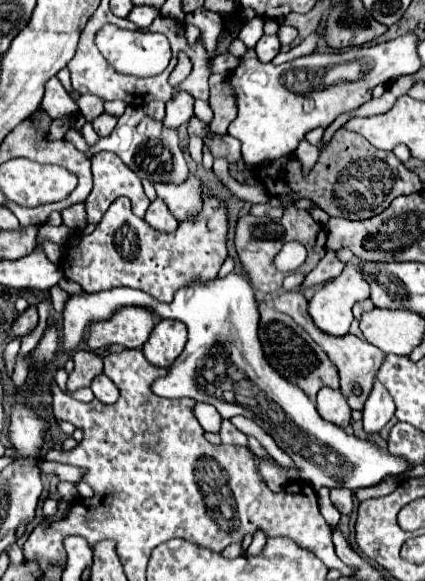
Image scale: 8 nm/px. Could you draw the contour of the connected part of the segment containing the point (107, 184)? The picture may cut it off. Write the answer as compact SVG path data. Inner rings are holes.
M100 151L98 155L94 155L92 157L92 175L94 175L94 187L92 187L92 193L88 195L88 199L84 201L84 207L86 207L86 223L88 225L96 225L102 219L102 213L106 213L106 209L110 207L110 203L116 197L120 197L120 195L126 195L132 201L132 209L134 209L134 215L136 217L144 217L150 201L144 195L142 181L114 153Z

